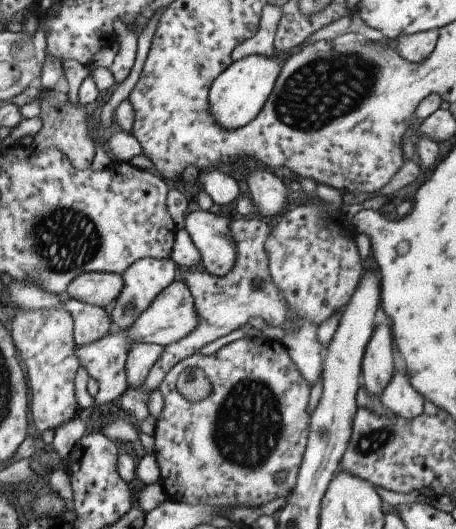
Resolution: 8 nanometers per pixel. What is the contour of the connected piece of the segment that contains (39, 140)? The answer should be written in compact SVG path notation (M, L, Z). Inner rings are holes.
M50 92L41 101L43 120L42 130L33 136L33 146L40 150L58 149L70 159L70 162L79 169L89 169L97 153L95 139L90 136L88 128L88 110L84 105L72 104L64 92Z

